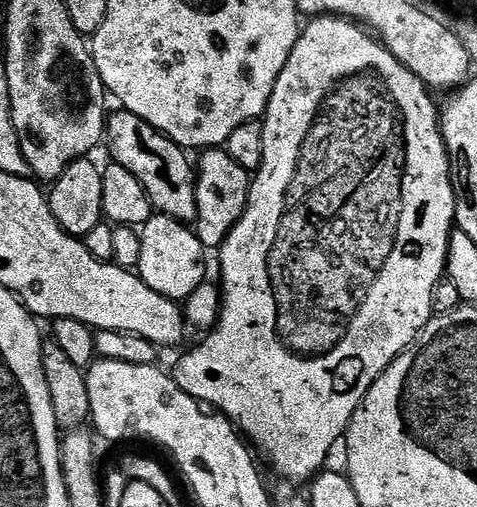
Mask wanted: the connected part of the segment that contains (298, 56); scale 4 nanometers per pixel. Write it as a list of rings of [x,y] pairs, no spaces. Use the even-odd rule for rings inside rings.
[[[318,16],[313,20],[307,21],[304,29],[299,33],[296,48],[292,48],[292,56],[288,56],[288,64],[284,64],[284,72],[280,72],[280,76],[276,80],[276,88],[272,88],[272,96],[270,103],[264,115],[262,127],[264,128],[264,160],[260,164],[260,168],[253,175],[250,184],[250,195],[248,196],[248,204],[246,211],[240,216],[240,220],[232,228],[232,232],[224,240],[224,244],[220,248],[222,254],[222,282],[220,281],[220,309],[218,311],[218,322],[214,329],[205,335],[206,338],[199,344],[195,350],[190,350],[172,369],[172,377],[174,383],[177,384],[184,392],[188,392],[188,396],[198,399],[199,403],[208,405],[215,411],[221,412],[225,417],[234,423],[235,427],[256,447],[257,453],[270,461],[270,466],[279,475],[279,479],[285,480],[291,484],[306,484],[311,481],[327,465],[326,457],[330,454],[330,449],[334,445],[343,441],[346,429],[350,426],[352,416],[360,408],[360,404],[364,400],[364,396],[372,388],[372,384],[378,377],[383,374],[389,366],[395,362],[405,350],[415,342],[420,336],[420,332],[434,317],[434,293],[436,292],[436,284],[443,281],[446,273],[446,257],[448,256],[448,244],[450,236],[456,229],[454,221],[454,213],[456,212],[456,204],[454,203],[454,183],[450,180],[450,157],[446,151],[446,145],[442,139],[442,127],[440,125],[440,110],[430,97],[431,91],[426,87],[418,77],[408,68],[404,68],[404,64],[400,64],[400,60],[396,60],[396,56],[392,56],[392,52],[382,45],[381,41],[365,25],[359,24],[349,18],[341,16]]]

